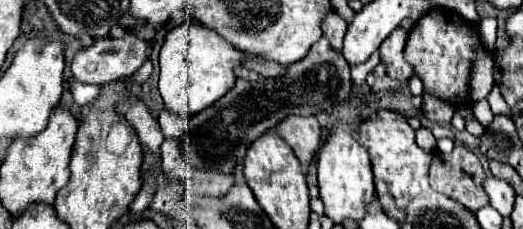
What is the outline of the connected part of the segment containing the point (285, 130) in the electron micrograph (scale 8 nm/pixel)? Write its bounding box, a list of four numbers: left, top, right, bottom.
[277,115,321,165]

